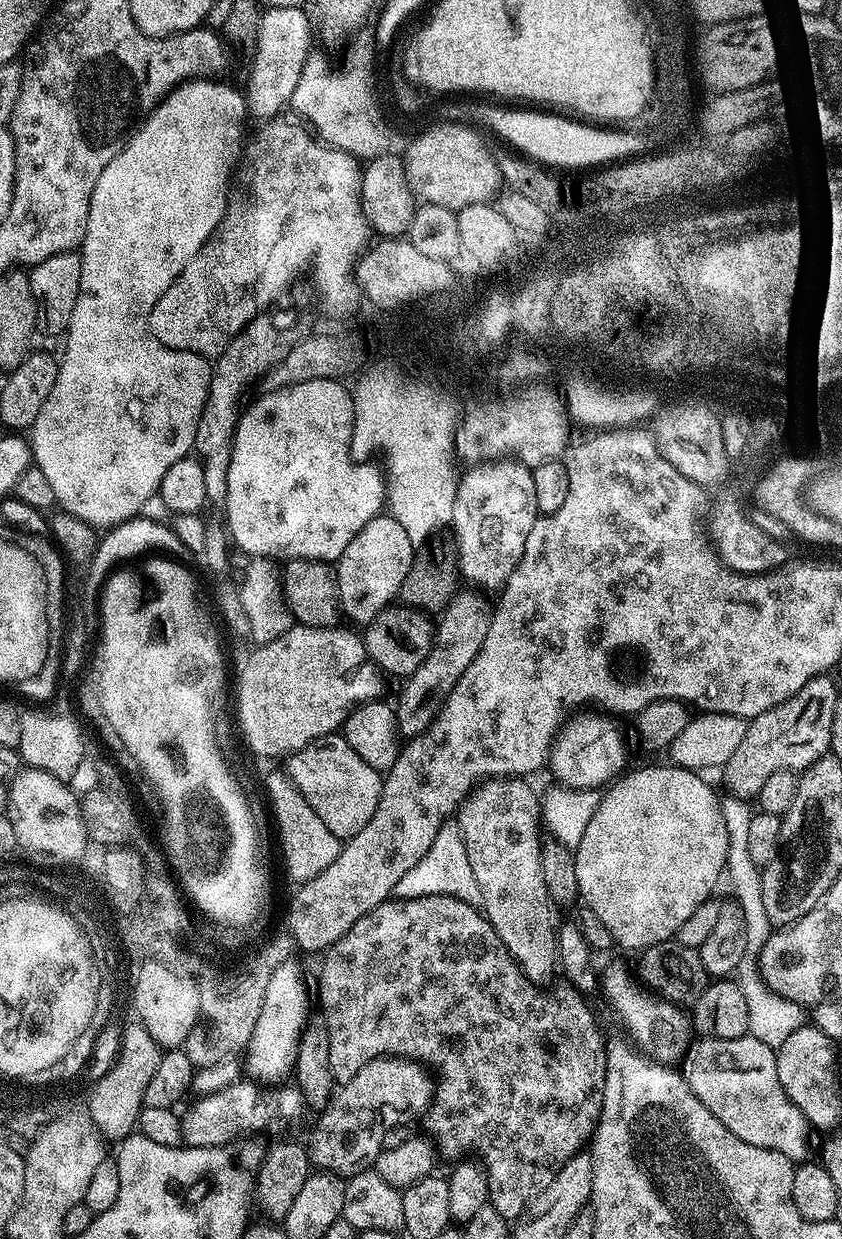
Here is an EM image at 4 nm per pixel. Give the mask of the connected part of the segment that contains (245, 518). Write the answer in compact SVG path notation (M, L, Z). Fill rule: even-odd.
M336 378L327 380L311 380L298 382L294 386L286 386L282 390L257 395L252 405L245 407L240 413L236 424L236 433L232 439L232 457L230 458L229 501L226 503L226 531L235 547L247 552L249 557L266 556L269 560L287 562L290 560L323 560L335 562L340 559L342 550L350 546L350 538L366 526L373 518L381 515L386 508L386 476L383 471L372 465L372 462L357 462L353 460L350 451L352 442L352 394L346 387L340 385Z

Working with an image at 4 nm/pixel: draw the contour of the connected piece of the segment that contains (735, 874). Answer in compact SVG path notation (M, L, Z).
M728 794L721 799L720 809L726 818L726 834L728 835L728 853L726 854L726 884L732 887L732 892L736 895L735 903L742 910L746 918L746 954L742 962L736 968L735 979L742 986L742 994L746 994L746 1007L750 1013L750 1026L748 1035L766 1042L766 1046L777 1049L794 1034L794 1030L802 1027L806 1020L806 1012L803 1007L786 998L782 998L760 977L758 967L758 957L762 946L771 938L774 925L772 919L766 914L766 905L762 903L762 871L761 865L750 858L749 831L750 818L754 815L753 809L748 809L749 801L741 799L739 796Z

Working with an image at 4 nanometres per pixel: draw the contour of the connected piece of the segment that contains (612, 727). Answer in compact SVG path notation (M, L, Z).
M604 716L571 719L556 738L550 757L550 769L565 788L603 789L625 771L624 736L616 729L617 721Z

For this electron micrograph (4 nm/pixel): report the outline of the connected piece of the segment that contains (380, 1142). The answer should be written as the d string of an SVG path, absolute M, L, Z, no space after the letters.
M380 1056L366 1062L350 1082L339 1085L328 1104L322 1108L323 1114L310 1143L310 1160L317 1169L331 1172L341 1178L347 1178L367 1172L375 1165L377 1158L384 1151L386 1130L399 1124L415 1121L415 1116L423 1117L431 1108L438 1087L437 1081L427 1072L419 1060L409 1060L406 1056Z

